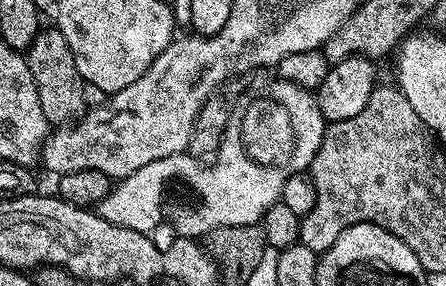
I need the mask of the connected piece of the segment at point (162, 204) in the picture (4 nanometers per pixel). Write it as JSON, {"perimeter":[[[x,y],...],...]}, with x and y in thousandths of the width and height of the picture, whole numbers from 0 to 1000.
{"perimeter":[[[610,280],[587,311],[570,308],[522,371],[522,395],[504,437],[504,469],[496,476],[496,510],[482,538],[487,566],[480,577],[451,577],[460,570],[424,545],[422,531],[374,542],[374,556],[348,556],[348,570],[330,570],[330,584],[312,584],[312,598],[289,619],[269,622],[247,657],[240,696],[213,720],[215,745],[267,794],[332,818],[372,773],[388,787],[390,818],[426,836],[457,832],[482,794],[578,783],[599,724],[628,703],[635,640],[666,605],[684,605],[700,580],[724,500],[733,434],[720,378],[711,371],[709,336],[695,315],[650,283]]]}

